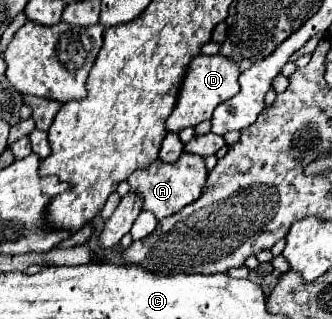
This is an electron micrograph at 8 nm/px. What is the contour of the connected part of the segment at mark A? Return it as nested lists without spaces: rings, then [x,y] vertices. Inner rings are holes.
[[[182,151],[182,157],[174,165],[158,159],[150,165],[150,169],[134,171],[132,177],[128,179],[128,183],[130,183],[130,191],[136,191],[142,197],[142,203],[144,203],[142,209],[154,213],[156,219],[160,221],[172,213],[178,213],[188,203],[196,201],[202,193],[206,177],[208,177],[208,171],[204,167],[204,159]]]

